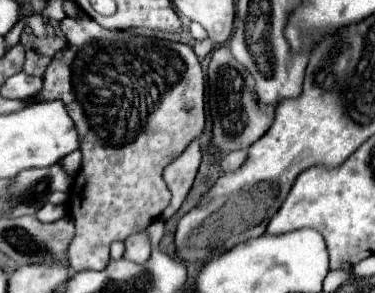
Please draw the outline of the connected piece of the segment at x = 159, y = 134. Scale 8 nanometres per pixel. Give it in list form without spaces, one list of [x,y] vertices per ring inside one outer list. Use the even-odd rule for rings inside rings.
[[[89,16],[63,18],[59,26],[69,46],[49,64],[45,72],[45,86],[33,98],[33,102],[61,100],[75,122],[83,160],[69,196],[69,216],[75,222],[75,238],[69,246],[69,262],[75,272],[103,270],[109,262],[111,242],[125,240],[127,236],[135,234],[135,230],[149,226],[167,208],[171,192],[163,182],[163,170],[187,148],[193,138],[203,132],[205,80],[201,64],[191,46],[105,30]]]

